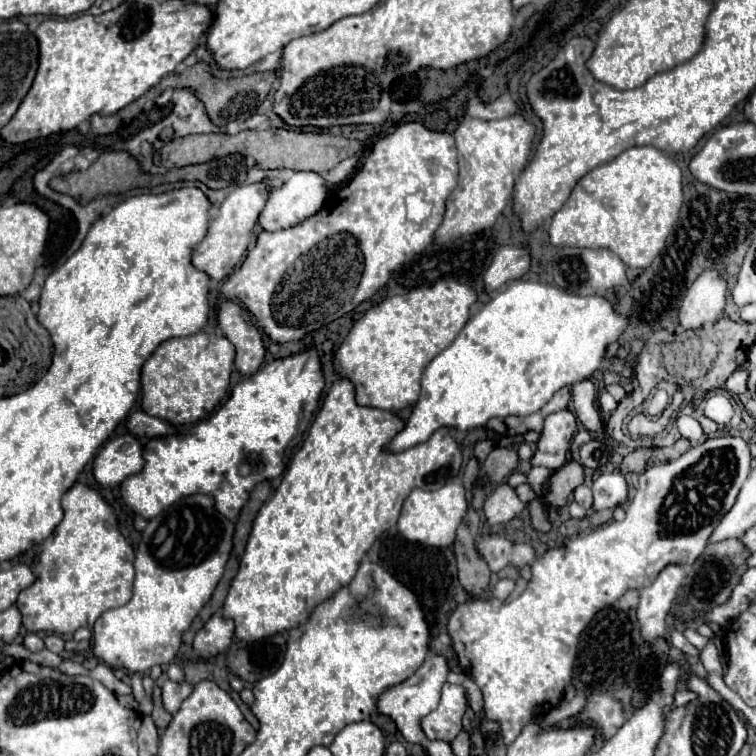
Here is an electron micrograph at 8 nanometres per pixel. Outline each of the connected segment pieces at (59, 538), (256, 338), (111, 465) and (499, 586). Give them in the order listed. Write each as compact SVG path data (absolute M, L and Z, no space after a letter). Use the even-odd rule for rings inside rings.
M74 484L62 496L64 518L52 532L52 536L38 546L36 566L32 566L36 574L36 582L20 592L18 610L22 614L22 626L28 632L56 632L56 634L74 634L78 628L92 628L96 618L110 610L124 606L132 598L132 582L134 582L134 550L118 532L118 520L114 510L104 502L104 498L88 488L86 484Z
M224 300L218 308L218 326L236 348L236 370L246 376L254 374L264 362L266 350L262 344L262 332L250 312L238 302Z
M124 434L108 440L94 458L94 480L102 488L114 488L130 474L142 470L144 458L138 440L132 434Z
M504 578L504 580L498 580L498 582L494 584L492 594L494 594L498 600L506 600L512 590L514 590L514 582L508 580L508 578Z

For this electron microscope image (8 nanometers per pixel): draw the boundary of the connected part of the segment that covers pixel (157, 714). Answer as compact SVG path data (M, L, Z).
M154 686L154 690L152 690L152 700L154 700L154 712L152 712L152 720L154 720L154 724L156 724L156 728L158 730L164 730L166 726L168 726L168 722L170 722L170 714L164 710L164 706L162 706L162 700L160 700L160 688L158 686Z

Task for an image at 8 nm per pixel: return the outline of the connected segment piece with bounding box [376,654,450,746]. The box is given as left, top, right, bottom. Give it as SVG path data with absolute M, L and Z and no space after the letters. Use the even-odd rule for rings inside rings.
M428 654L426 662L408 680L400 682L400 684L396 684L392 688L388 688L388 692L386 692L388 700L384 700L384 694L378 696L376 712L390 716L396 722L396 726L402 732L402 736L404 736L406 742L422 744L424 746L428 742L428 738L426 738L426 734L424 734L424 730L420 726L420 720L426 714L430 714L432 710L436 710L438 700L440 700L440 690L442 690L442 684L446 682L448 672L450 672L450 668L448 668L448 660L444 656L440 656L440 654Z

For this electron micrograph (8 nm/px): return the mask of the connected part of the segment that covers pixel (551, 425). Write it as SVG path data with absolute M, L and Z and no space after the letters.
M568 410L554 412L546 418L544 430L538 440L538 448L532 456L532 466L546 466L558 470L566 464L570 440L576 432L576 416Z

